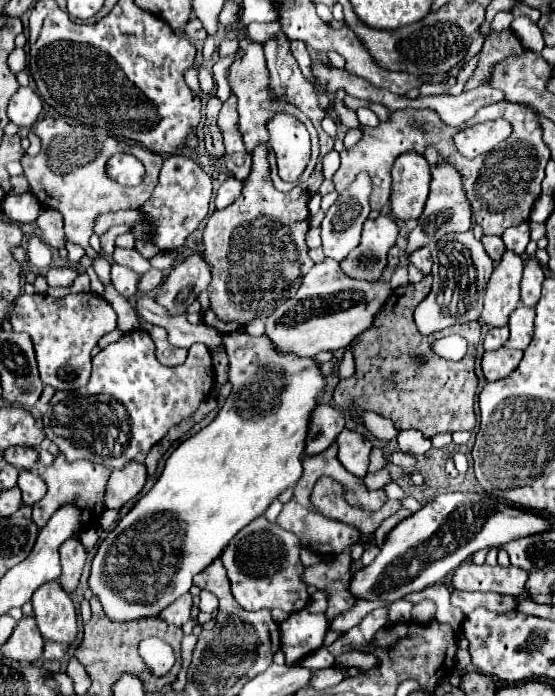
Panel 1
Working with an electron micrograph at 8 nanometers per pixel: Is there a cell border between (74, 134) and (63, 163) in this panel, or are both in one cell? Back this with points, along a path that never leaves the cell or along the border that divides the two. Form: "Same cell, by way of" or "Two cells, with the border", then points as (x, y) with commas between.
Same cell, by way of (62, 149)

